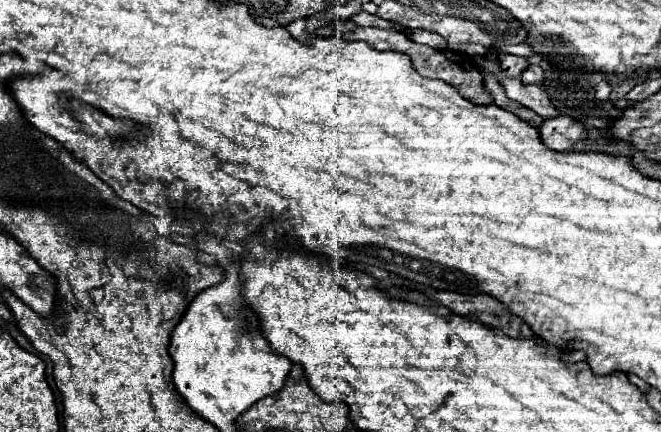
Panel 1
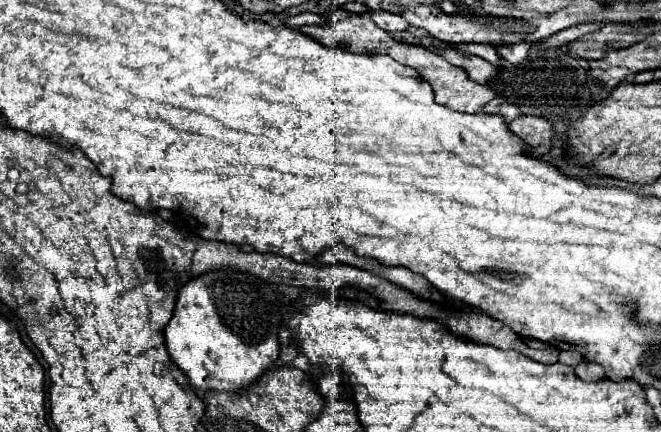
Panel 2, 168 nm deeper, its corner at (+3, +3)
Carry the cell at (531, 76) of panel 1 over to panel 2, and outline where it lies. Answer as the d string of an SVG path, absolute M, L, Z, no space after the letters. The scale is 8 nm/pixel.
M515 43L515 45L501 45L501 47L497 47L497 53L505 59L505 61L509 61L509 63L513 63L513 65L517 65L519 61L523 61L523 59L527 59L527 53L529 53L529 43Z

